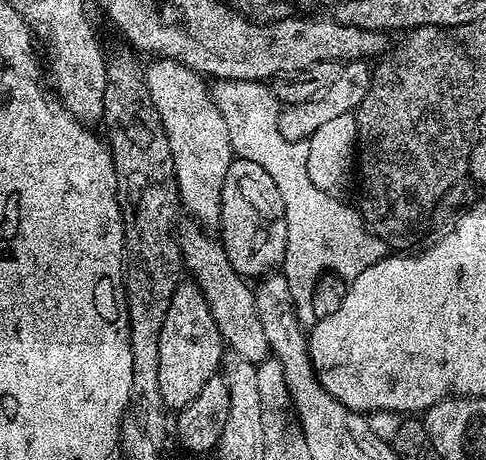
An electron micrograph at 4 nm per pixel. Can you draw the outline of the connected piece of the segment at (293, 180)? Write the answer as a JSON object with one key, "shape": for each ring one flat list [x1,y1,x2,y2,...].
{"shape":[[217,80,212,83,211,93,215,104,219,108,219,112,223,114,223,120,227,124,227,132,231,136,231,148,237,158,246,158,255,164,259,164,263,168,263,172,267,172,267,176,271,176,271,180,275,180,275,184,279,188,279,196,283,196,283,208,287,216,287,252,285,253,285,261,283,263,283,273,287,284,291,288,291,296,293,302,301,302,301,306,309,306,311,298,309,296,309,286,315,288,317,277,326,272,338,274,340,278,351,280,355,276,359,276,359,272,364,272,366,268,371,268,371,264,375,264,379,259,386,257,387,247,383,240,379,240,379,236,370,234,369,227,365,225,360,213,356,209,353,210,349,206,344,206,340,202,340,197,337,194,328,194,319,188,315,188,315,184,311,184,311,176,307,176,307,152,309,151,308,141,303,142,288,142,283,136,283,132,279,132,279,116,283,109,282,103,279,101,276,93,272,89,268,90,268,85,265,82,227,82,224,80]]}

